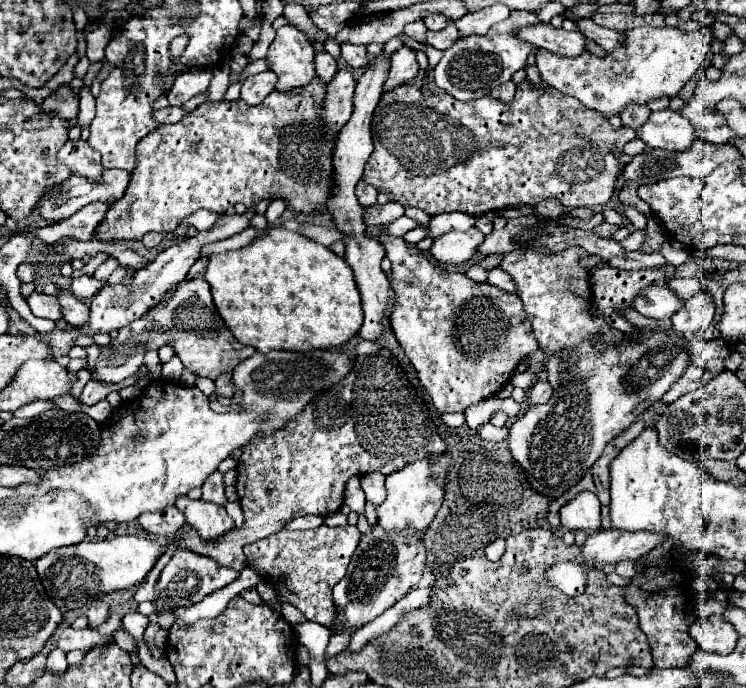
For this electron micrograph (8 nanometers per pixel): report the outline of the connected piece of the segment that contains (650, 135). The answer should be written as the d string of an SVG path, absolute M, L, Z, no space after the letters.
M663 109L651 113L647 123L637 129L637 137L651 147L681 153L695 143L695 127L679 111Z

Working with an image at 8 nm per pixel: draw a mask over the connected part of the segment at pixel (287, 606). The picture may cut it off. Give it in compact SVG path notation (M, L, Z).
M282 603L281 613L292 625L298 624L305 620L304 615L290 603Z

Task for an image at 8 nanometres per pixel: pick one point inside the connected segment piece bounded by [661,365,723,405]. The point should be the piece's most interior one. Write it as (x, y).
(694, 377)

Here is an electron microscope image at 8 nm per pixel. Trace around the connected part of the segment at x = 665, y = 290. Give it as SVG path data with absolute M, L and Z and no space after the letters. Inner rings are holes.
M649 287L633 301L633 309L651 319L671 319L683 305L685 301L669 291L669 287Z

